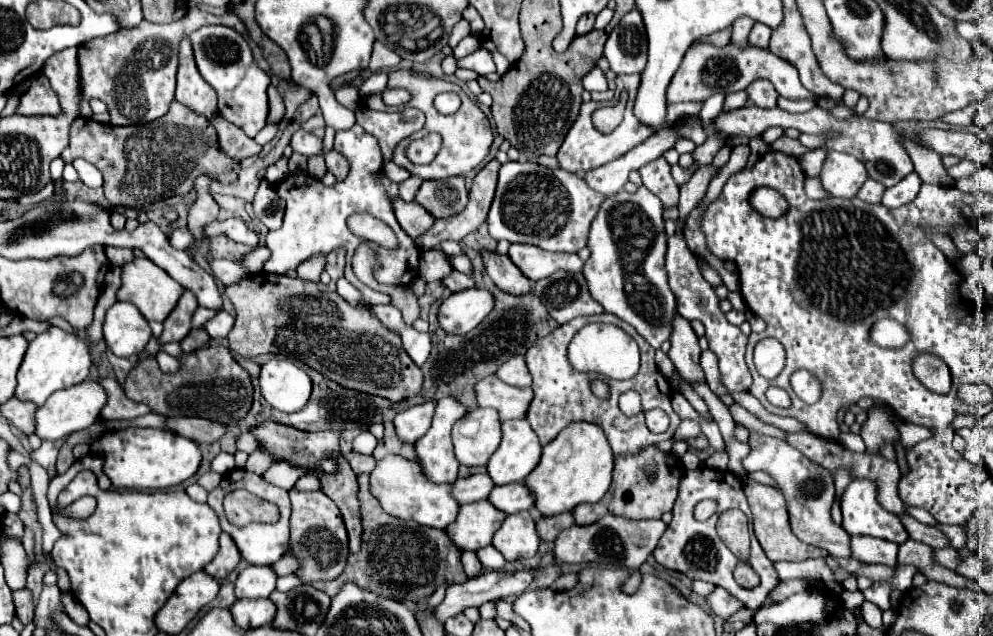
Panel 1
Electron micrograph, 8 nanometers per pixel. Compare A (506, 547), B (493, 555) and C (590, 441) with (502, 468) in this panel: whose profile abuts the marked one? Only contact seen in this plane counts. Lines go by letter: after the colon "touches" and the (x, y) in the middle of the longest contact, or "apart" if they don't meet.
A: apart
B: apart
C: touches (536, 465)

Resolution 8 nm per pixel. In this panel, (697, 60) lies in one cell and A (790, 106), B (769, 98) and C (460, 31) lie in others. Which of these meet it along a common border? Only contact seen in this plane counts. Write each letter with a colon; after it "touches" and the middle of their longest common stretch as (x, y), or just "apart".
A: touches (797, 100)
B: touches (765, 79)
C: apart

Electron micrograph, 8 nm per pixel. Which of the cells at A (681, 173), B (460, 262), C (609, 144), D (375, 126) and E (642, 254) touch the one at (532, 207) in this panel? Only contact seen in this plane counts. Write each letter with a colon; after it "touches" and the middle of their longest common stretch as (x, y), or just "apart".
A: apart
B: apart
C: touches (568, 170)
D: apart
E: touches (591, 221)

